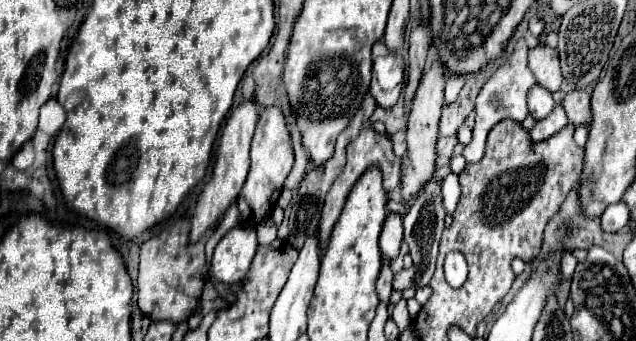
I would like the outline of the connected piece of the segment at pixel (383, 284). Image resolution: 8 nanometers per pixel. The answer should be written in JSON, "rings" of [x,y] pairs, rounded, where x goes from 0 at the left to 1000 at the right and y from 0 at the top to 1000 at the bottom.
{"rings":[[[604,760],[604,765],[601,765],[597,806],[594,806],[594,830],[591,830],[597,883],[601,883],[601,877],[613,877],[613,865],[616,865],[616,812],[619,812],[619,801],[616,801],[616,789],[613,789],[613,765]]]}

